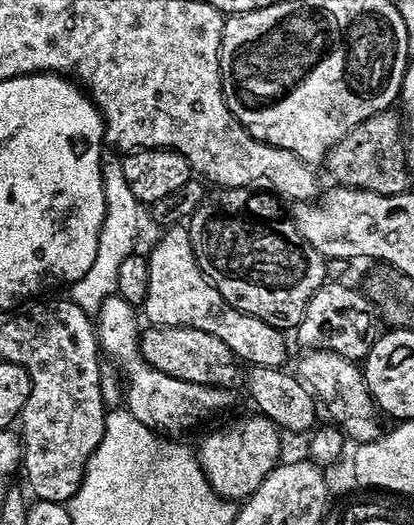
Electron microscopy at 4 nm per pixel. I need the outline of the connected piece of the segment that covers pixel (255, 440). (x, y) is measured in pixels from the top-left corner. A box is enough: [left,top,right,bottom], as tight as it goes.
[198,413,281,501]

